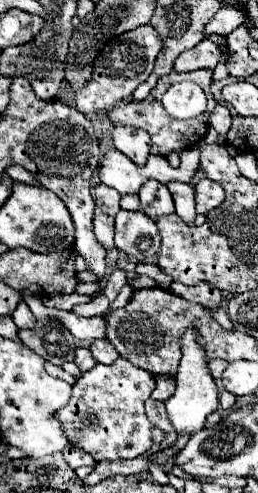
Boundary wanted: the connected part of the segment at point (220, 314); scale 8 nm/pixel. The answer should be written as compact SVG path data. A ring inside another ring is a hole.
M222 306L222 308L210 308L210 314L216 318L216 322L218 322L222 328L232 330L232 322L230 322L230 318L228 318L224 306Z

